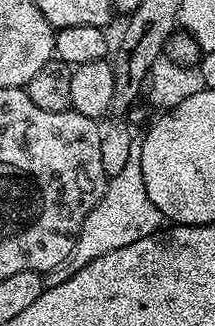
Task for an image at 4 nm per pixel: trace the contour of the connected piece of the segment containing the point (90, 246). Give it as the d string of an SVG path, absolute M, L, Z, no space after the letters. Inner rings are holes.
M137 132L127 146L125 160L118 170L108 179L105 192L101 200L97 202L93 210L86 216L78 240L75 242L74 251L61 265L51 268L43 274L43 287L56 287L69 280L87 263L91 263L101 256L115 252L128 244L136 243L145 236L156 234L164 223L164 216L149 199L145 191L144 177L141 171L143 134Z

